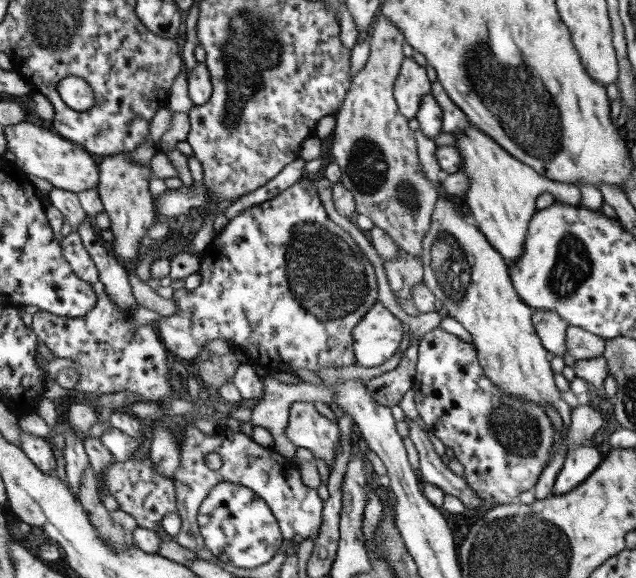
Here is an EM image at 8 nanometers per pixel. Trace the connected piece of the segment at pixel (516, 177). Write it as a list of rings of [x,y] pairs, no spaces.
[[[468,121],[468,127],[456,134],[455,146],[463,157],[463,171],[468,175],[470,187],[463,203],[472,213],[475,222],[491,243],[510,263],[519,260],[527,248],[527,233],[531,217],[540,209],[539,197],[543,193],[554,194],[557,201],[579,205],[582,193],[576,184],[548,179],[531,165],[516,159],[484,130]]]

